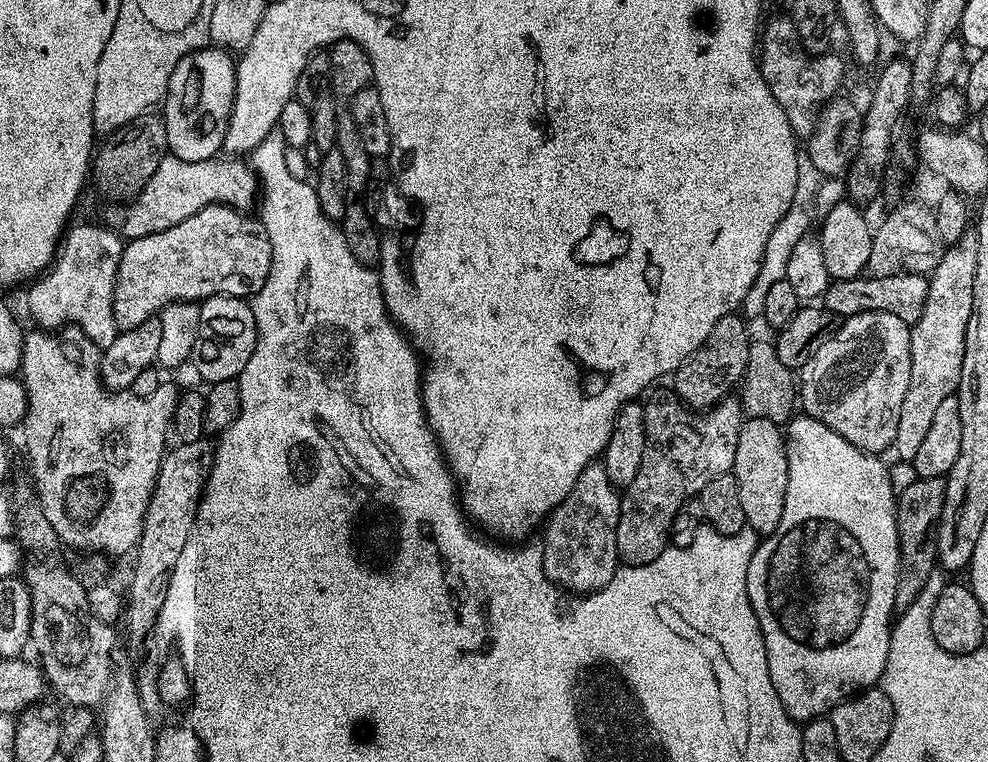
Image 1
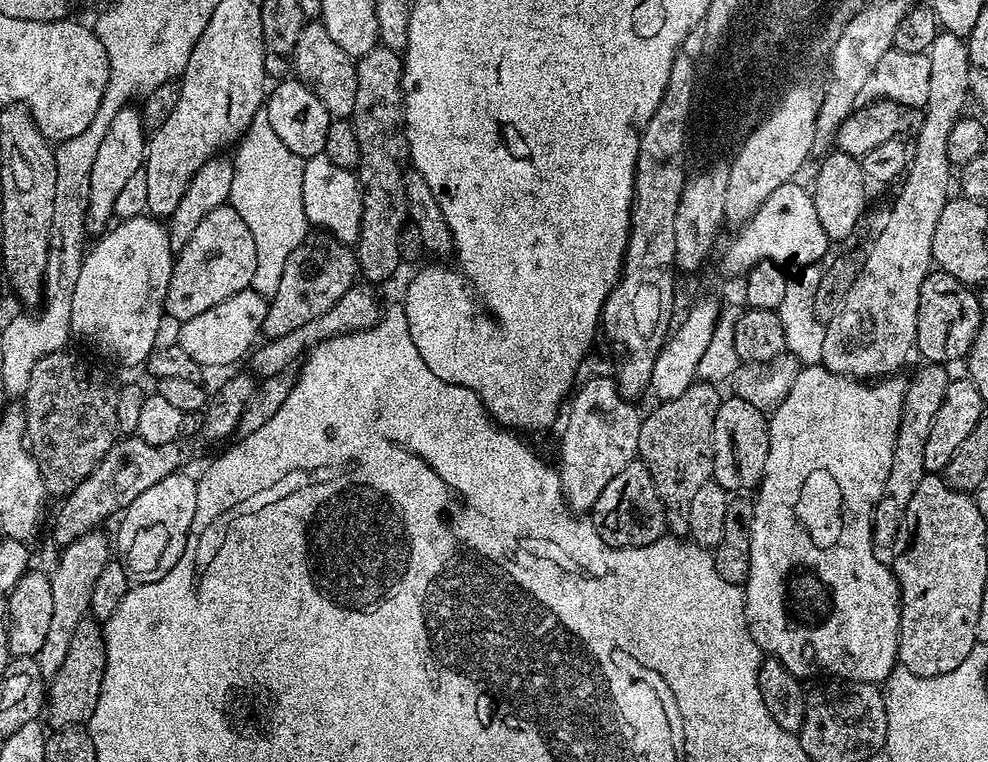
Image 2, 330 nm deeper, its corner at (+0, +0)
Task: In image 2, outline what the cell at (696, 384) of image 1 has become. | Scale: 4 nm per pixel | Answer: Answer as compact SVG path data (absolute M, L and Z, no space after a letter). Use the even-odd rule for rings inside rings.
M715 383L691 384L686 394L657 403L657 408L640 422L638 456L652 475L667 531L676 538L688 536L689 512L694 494L712 480L714 418L722 399L719 390Z

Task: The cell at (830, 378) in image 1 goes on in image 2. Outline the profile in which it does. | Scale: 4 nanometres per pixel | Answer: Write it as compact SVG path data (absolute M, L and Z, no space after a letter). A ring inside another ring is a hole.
M940 30L927 53L930 58L930 98L926 98L922 109L922 119L915 133L916 145L911 145L908 170L899 185L900 193L888 212L884 229L873 238L868 257L863 257L850 292L834 318L823 325L819 363L835 376L847 376L861 382L887 378L901 371L900 367L907 362L908 355L913 355L916 346L918 290L922 290L922 282L928 277L933 263L934 230L950 199L948 183L954 180L948 162L948 139L950 130L954 130L962 118L960 111L964 103L970 100L967 43L952 32Z

